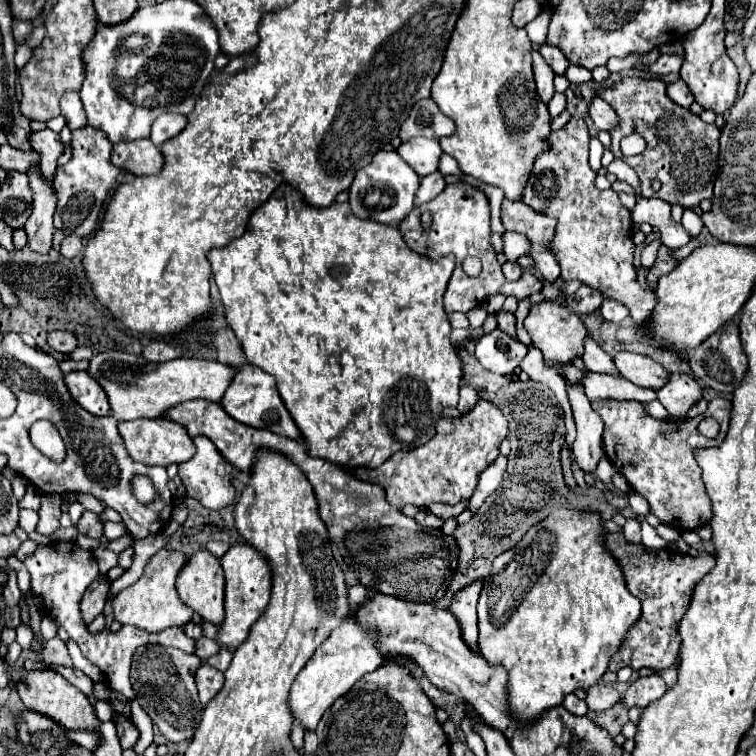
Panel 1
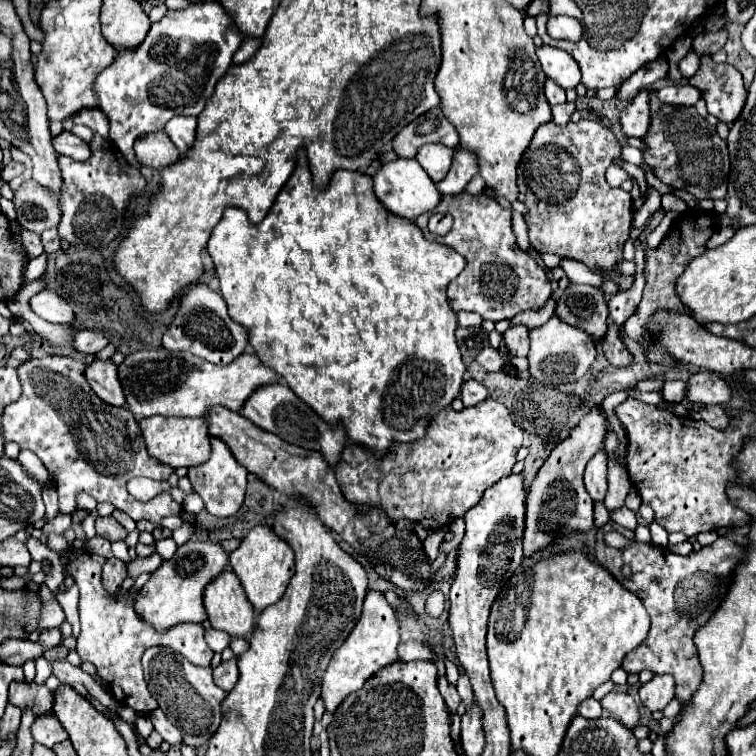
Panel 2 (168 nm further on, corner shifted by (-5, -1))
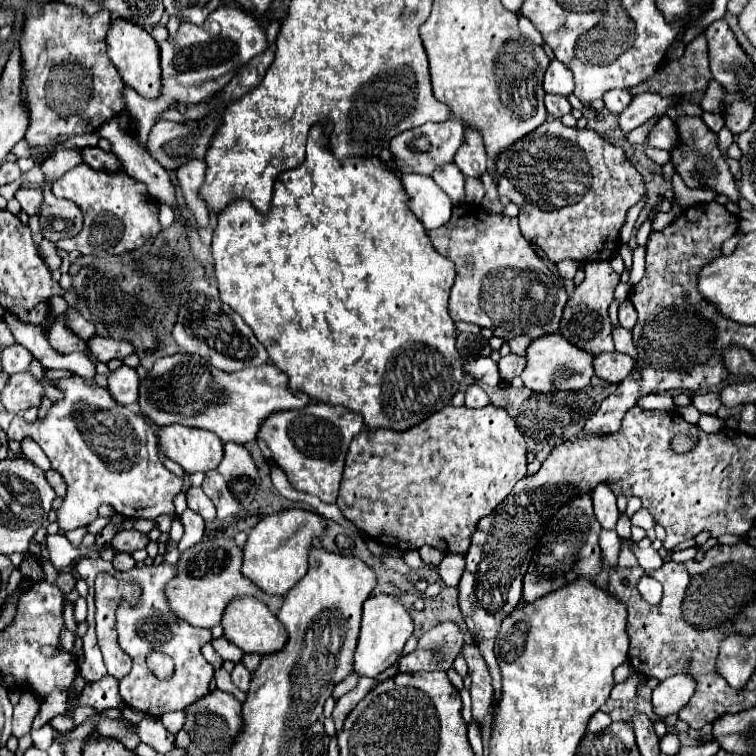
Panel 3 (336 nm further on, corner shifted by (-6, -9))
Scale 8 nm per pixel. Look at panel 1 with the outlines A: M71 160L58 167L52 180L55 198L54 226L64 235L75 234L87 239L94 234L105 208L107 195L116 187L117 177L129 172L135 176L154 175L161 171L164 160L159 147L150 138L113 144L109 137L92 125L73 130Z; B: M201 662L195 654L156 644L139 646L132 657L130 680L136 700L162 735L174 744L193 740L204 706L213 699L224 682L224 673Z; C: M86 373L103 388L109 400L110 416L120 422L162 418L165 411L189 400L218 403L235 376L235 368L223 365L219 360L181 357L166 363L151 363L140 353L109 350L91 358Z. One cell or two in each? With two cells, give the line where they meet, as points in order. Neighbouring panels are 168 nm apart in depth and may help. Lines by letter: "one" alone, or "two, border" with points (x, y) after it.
A: two, border (114, 144), (109, 158), (124, 171)
B: two, border (202, 664), (194, 673), (194, 681), (198, 701), (203, 706)
C: one

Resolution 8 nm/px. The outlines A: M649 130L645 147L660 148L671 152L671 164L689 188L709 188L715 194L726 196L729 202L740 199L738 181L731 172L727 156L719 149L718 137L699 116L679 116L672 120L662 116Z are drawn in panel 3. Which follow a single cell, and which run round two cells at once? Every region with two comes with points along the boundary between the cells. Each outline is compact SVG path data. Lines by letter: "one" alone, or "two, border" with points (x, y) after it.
A: two, border (675, 121), (677, 144), (670, 151)

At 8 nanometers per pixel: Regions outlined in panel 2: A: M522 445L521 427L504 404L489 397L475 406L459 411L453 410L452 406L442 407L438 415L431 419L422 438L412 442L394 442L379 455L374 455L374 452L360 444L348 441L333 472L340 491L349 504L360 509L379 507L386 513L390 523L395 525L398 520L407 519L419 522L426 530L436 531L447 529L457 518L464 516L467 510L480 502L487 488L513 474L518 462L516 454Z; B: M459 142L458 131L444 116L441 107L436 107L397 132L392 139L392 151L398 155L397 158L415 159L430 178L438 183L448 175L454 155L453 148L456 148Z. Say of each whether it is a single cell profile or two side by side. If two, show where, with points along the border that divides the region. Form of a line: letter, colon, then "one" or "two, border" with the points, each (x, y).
A: one
B: two, border (452, 149), (446, 145), (431, 142), (425, 144), (417, 152), (416, 158)

